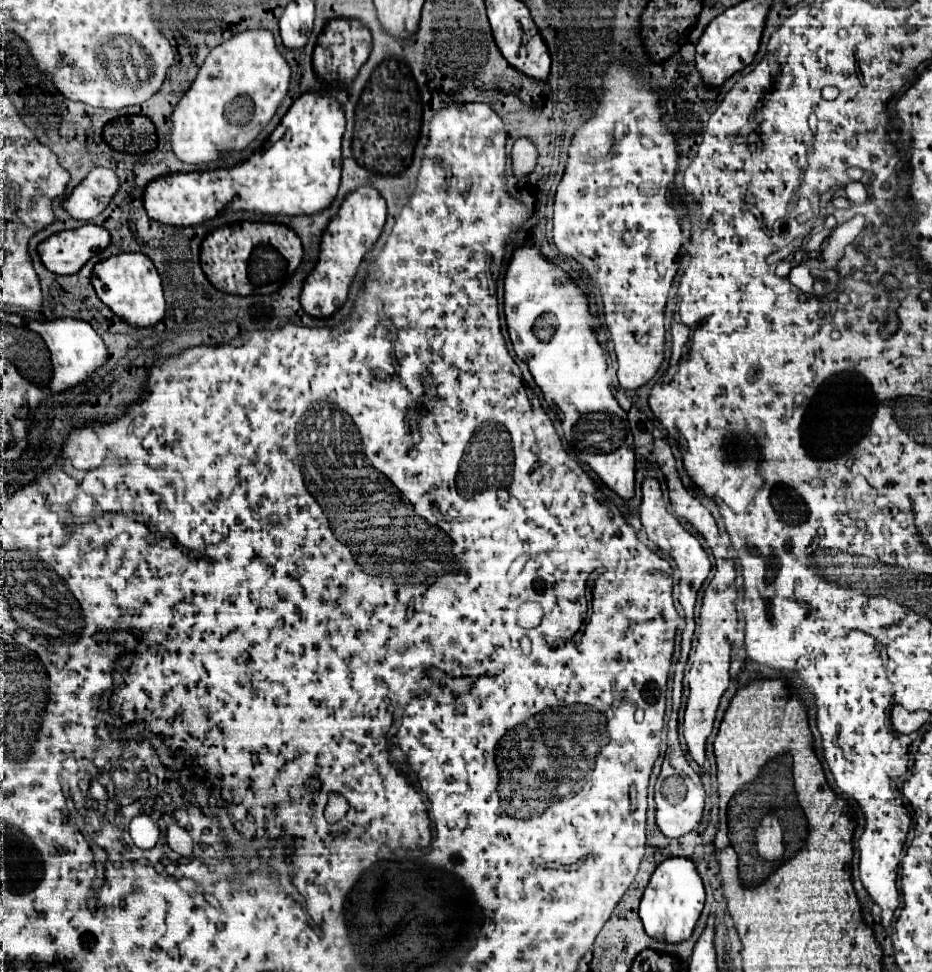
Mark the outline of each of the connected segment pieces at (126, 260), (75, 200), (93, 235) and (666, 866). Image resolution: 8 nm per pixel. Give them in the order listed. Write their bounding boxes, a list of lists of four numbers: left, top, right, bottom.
[[92,254,166,328],[62,168,120,220],[38,224,110,274],[640,858,704,944]]

